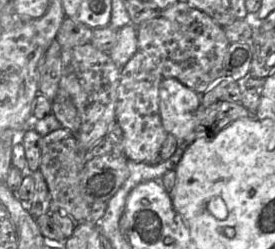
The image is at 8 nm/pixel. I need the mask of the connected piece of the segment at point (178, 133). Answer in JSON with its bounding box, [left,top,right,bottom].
[159,78,201,141]

